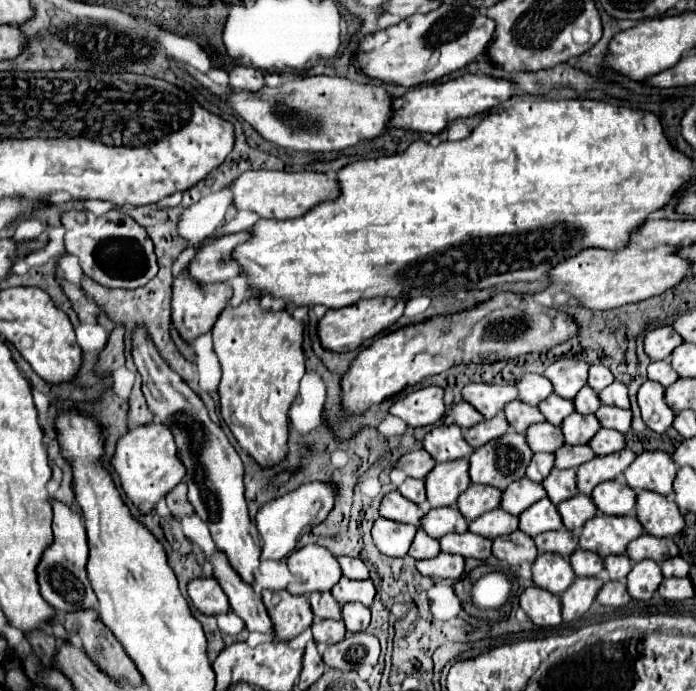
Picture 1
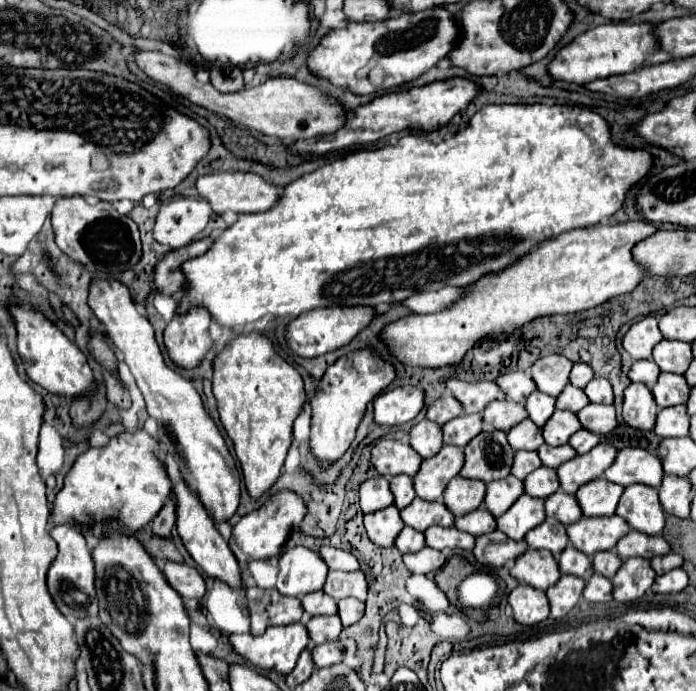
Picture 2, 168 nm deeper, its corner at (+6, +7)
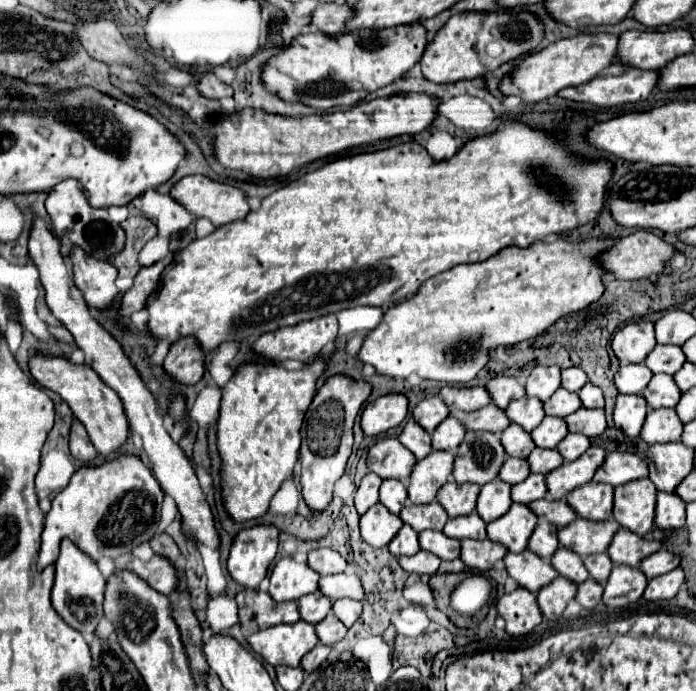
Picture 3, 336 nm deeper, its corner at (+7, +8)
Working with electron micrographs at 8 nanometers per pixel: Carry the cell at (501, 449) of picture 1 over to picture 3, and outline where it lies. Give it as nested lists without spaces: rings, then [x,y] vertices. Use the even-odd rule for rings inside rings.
[[[473,432],[465,434],[465,440],[459,444],[459,452],[455,456],[453,478],[473,484],[487,484],[497,478],[501,464],[505,462],[505,448],[493,432]]]

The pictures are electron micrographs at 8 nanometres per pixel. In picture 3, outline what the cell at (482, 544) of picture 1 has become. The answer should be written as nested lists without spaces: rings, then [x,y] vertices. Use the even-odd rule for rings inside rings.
[[[433,530],[421,532],[419,544],[423,550],[437,554],[441,560],[455,560],[455,558],[459,558],[459,552],[461,552],[459,540],[453,540],[453,538],[445,536],[443,532],[433,532]]]

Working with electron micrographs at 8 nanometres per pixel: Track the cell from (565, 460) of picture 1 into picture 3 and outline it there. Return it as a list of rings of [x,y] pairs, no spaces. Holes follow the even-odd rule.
[[[535,448],[527,460],[531,464],[531,472],[541,472],[541,474],[547,474],[547,472],[551,472],[563,464],[563,456],[551,448],[547,448],[547,450]]]

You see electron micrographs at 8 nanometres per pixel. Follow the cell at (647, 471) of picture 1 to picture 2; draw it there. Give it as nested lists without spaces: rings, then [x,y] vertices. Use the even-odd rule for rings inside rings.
[[[624,447],[618,451],[614,463],[604,471],[604,477],[622,487],[632,483],[658,487],[662,483],[662,465],[658,465],[658,457],[646,449]]]

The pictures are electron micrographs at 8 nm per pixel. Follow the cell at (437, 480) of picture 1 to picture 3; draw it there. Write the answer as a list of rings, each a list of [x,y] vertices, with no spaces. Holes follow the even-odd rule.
[[[435,450],[415,464],[409,478],[409,494],[413,504],[429,504],[435,500],[439,488],[453,472],[453,460],[453,452]]]

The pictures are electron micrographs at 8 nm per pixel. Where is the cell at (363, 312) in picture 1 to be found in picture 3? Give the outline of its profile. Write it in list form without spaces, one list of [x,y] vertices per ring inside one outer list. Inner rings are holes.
[[[321,316],[321,320],[307,320],[305,324],[295,324],[293,328],[267,332],[253,348],[277,364],[285,360],[307,362],[317,356],[325,344],[337,338],[337,330],[337,316]]]

